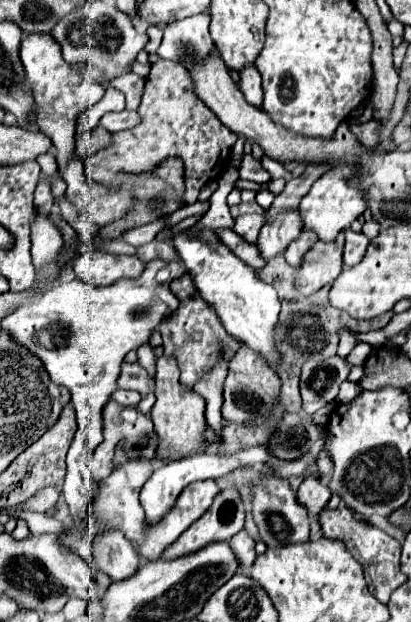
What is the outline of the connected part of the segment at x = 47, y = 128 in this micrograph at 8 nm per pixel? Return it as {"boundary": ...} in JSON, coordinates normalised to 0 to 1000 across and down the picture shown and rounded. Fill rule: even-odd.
{"boundary":[[[119,53],[66,56],[51,69],[51,98],[61,105],[68,138],[75,141],[85,159],[80,178],[90,188],[90,201],[109,217],[124,220],[129,233],[148,246],[153,262],[144,272],[158,272],[158,265],[163,265],[158,259],[168,259],[173,249],[182,246],[187,185],[197,178],[217,175],[221,169],[231,169],[255,153],[255,140],[241,133],[202,130],[192,124],[192,117],[163,98],[153,98],[144,69],[129,66],[129,59]]]}

